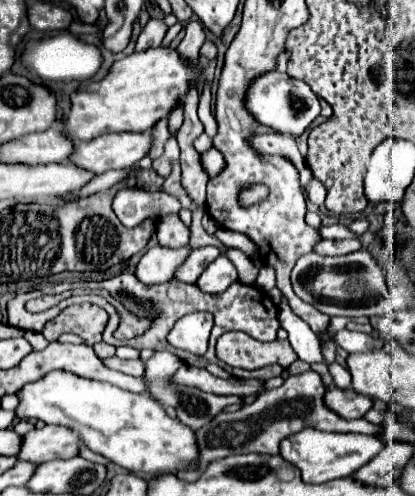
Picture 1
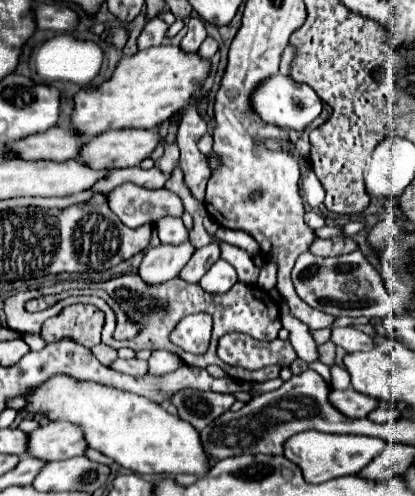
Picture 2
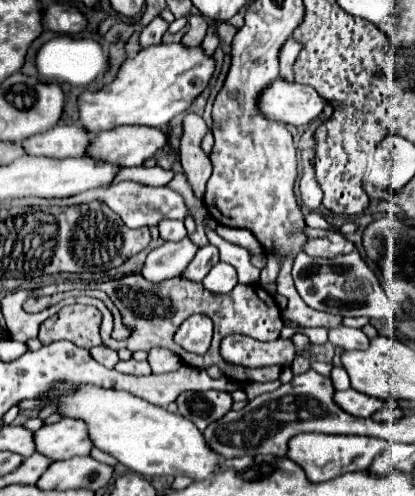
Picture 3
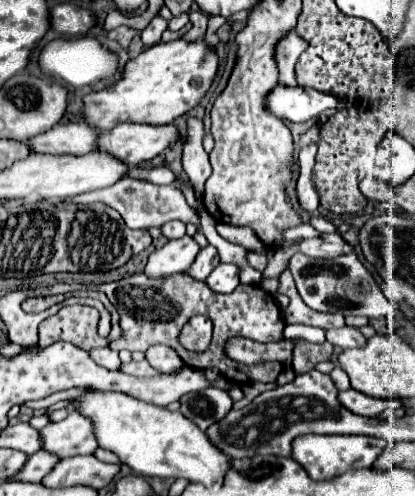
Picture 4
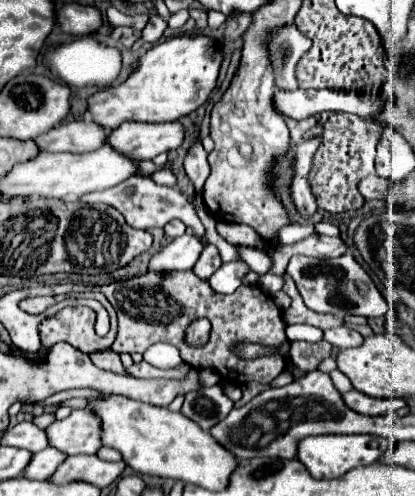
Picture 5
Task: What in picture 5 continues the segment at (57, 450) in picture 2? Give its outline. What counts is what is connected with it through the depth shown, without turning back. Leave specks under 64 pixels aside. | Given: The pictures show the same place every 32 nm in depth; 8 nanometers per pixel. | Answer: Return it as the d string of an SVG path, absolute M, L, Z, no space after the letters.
M74 410L68 418L54 422L46 428L50 446L62 452L96 454L102 448L100 418L92 410Z

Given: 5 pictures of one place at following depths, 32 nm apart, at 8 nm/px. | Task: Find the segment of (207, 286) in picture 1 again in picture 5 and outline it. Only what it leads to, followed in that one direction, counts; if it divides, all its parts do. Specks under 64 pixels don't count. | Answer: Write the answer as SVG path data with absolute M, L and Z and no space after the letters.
M232 260L228 264L224 264L216 274L212 274L212 278L208 280L210 286L216 290L216 292L222 292L222 294L232 294L238 286L242 286L244 282L244 276L250 272L248 264L242 262L242 260Z

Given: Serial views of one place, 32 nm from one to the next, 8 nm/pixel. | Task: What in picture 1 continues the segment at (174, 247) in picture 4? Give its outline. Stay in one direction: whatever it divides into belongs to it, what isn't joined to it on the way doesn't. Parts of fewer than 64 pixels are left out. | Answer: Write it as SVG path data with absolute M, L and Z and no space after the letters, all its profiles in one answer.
M154 246L150 248L138 262L136 276L144 284L164 284L172 280L174 272L186 262L190 254L190 246L184 248L168 248L168 246Z

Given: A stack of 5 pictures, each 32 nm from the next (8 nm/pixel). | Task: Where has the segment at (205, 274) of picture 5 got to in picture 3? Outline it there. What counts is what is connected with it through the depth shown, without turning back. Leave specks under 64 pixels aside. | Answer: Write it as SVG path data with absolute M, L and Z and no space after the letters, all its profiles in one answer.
M208 244L208 246L204 246L204 248L198 250L198 254L192 260L192 264L184 270L182 276L200 282L200 280L204 280L204 276L210 272L210 268L216 262L218 262L218 248L212 246L212 244Z

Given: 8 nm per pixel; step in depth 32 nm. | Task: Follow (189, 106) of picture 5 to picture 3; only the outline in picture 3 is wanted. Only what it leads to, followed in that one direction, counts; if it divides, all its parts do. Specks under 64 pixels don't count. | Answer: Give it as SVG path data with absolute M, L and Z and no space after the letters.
M156 44L138 52L136 58L128 58L112 84L106 84L98 92L84 92L78 102L78 122L90 132L112 130L122 124L142 124L142 126L168 126L168 122L186 112L194 100L206 90L216 62L212 56L204 54L202 46Z

